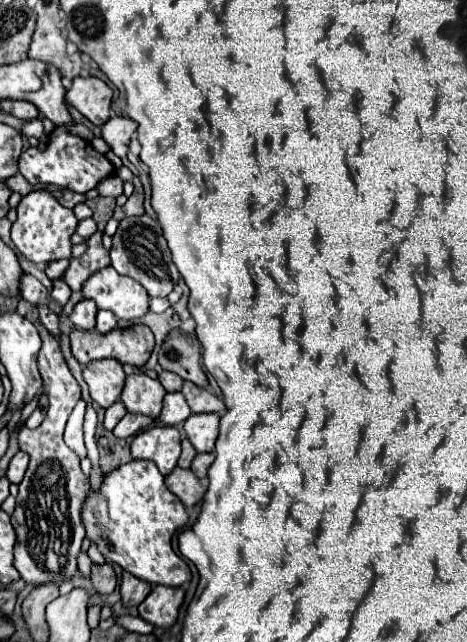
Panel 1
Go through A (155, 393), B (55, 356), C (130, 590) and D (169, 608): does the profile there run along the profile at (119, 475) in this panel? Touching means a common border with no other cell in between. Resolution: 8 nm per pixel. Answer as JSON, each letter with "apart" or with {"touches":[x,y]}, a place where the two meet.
{"A":"apart","B":{"touches":[79,514]},"C":{"touches":[138,577]},"D":{"touches":[167,585]}}

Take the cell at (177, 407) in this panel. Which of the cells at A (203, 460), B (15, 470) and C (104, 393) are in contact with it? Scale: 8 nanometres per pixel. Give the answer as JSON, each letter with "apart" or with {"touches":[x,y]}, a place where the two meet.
{"A":"apart","B":"apart","C":"apart"}

